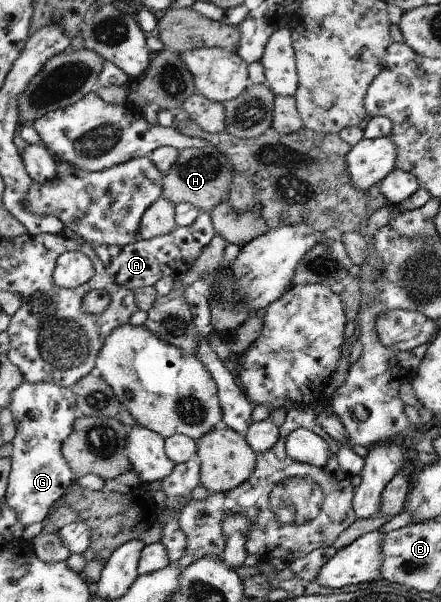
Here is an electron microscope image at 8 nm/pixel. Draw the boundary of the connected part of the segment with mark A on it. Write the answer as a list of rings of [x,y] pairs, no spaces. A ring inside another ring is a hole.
[[[203,211],[187,227],[176,227],[167,235],[160,235],[148,240],[127,245],[100,245],[94,247],[98,258],[105,264],[107,271],[115,276],[117,283],[126,285],[135,291],[137,288],[149,287],[162,277],[186,276],[203,248],[216,236],[212,225],[211,213]]]

